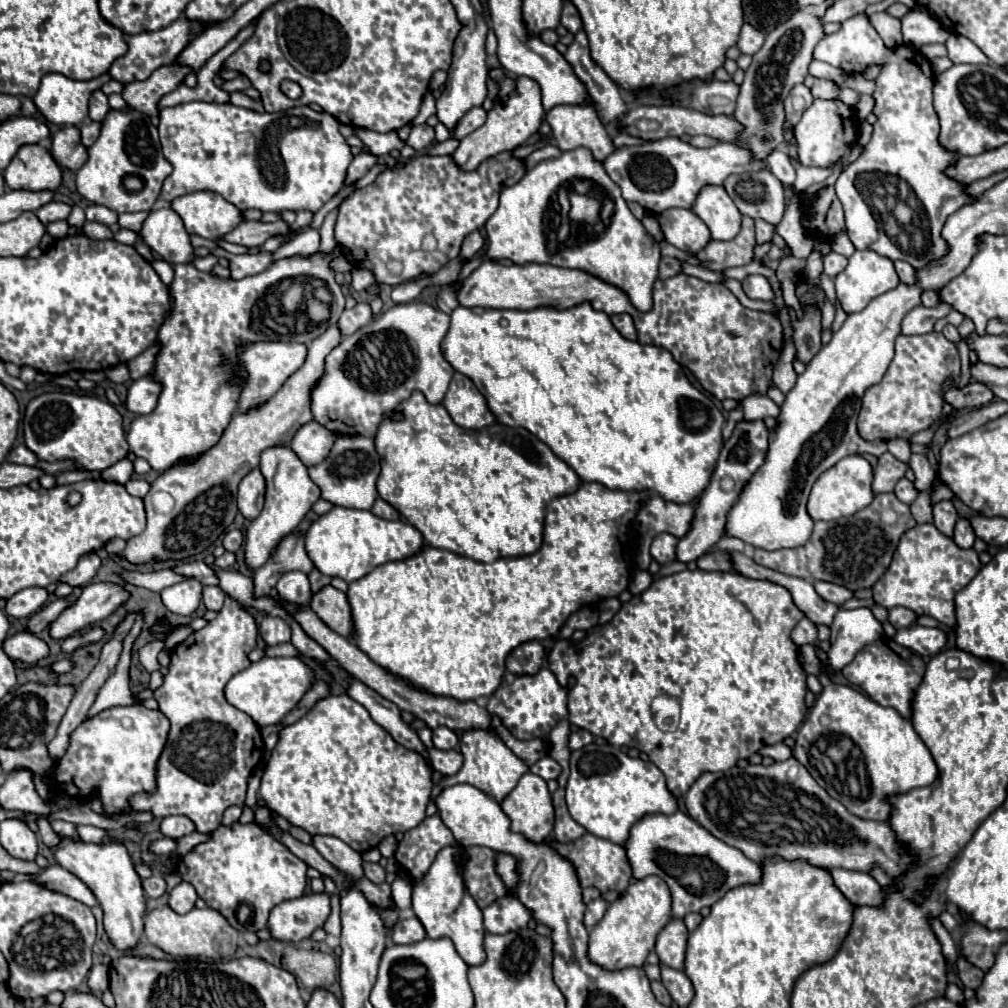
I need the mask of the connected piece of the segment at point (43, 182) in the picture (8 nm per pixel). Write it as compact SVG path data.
M24 145L2 171L6 187L12 191L44 191L58 189L62 169L50 157L50 151L40 145Z

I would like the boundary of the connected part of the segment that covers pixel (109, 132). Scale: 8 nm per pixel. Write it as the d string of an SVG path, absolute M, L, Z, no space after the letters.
M126 107L124 111L110 109L102 121L96 143L88 149L84 167L76 173L76 187L88 201L106 205L116 213L150 211L158 201L162 183L172 169L172 163L166 161L162 153L158 129L146 113L134 107Z

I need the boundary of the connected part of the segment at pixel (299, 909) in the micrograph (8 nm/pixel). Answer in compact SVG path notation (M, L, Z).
M306 893L298 899L284 901L270 911L268 929L278 941L298 943L322 927L330 917L330 895Z

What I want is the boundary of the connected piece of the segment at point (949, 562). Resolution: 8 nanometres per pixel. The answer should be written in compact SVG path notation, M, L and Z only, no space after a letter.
M932 523L916 525L900 537L888 571L872 587L874 601L886 609L900 605L916 615L930 615L942 625L954 627L954 595L958 593L958 587L964 589L976 577L980 567L982 565L974 549L958 549L958 545L938 533Z

